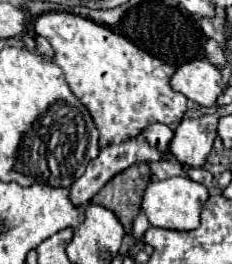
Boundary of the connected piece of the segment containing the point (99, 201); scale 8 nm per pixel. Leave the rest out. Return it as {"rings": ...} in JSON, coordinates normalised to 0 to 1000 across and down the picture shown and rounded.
{"rings":[[[582,617],[530,655],[496,663],[392,761],[409,777],[478,792],[539,860],[539,883],[565,890],[565,852],[608,799],[608,746],[642,686],[651,686],[642,625]]]}

